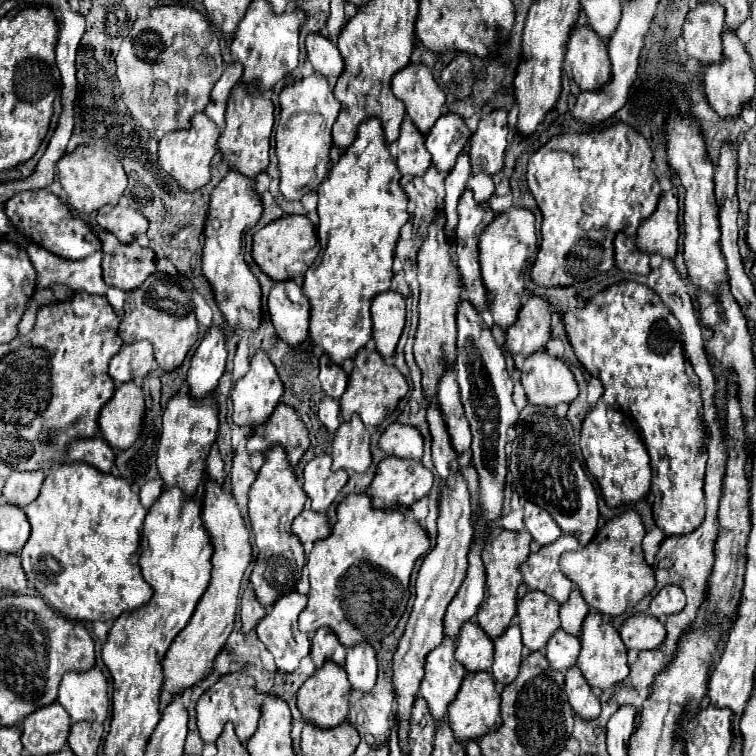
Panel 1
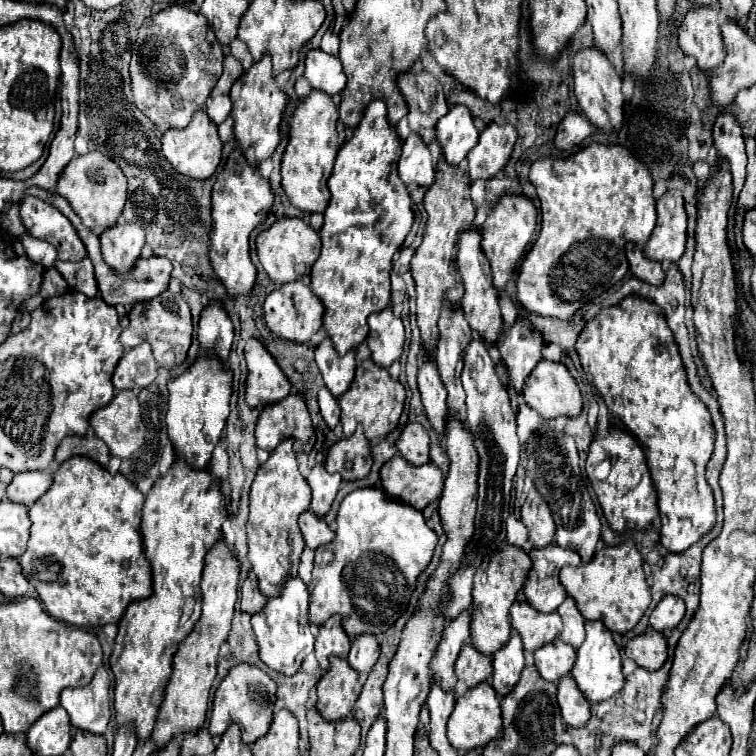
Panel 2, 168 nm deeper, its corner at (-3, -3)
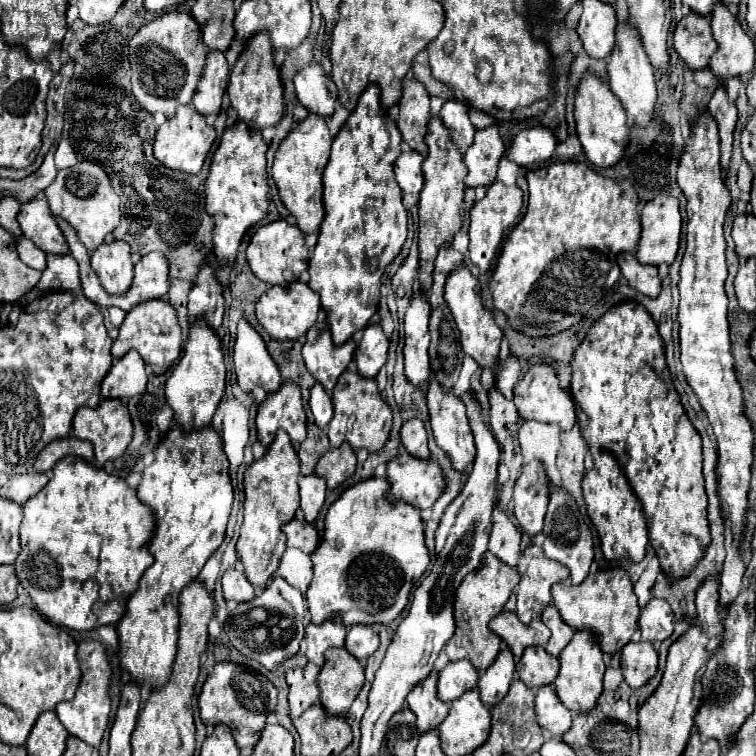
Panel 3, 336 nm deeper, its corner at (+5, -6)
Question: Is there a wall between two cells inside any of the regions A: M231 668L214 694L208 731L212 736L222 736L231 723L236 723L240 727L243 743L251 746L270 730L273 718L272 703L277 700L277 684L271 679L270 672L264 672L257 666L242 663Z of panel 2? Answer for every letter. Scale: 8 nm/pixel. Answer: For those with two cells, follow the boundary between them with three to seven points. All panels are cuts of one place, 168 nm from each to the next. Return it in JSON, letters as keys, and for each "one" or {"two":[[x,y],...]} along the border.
{"A":"one"}

